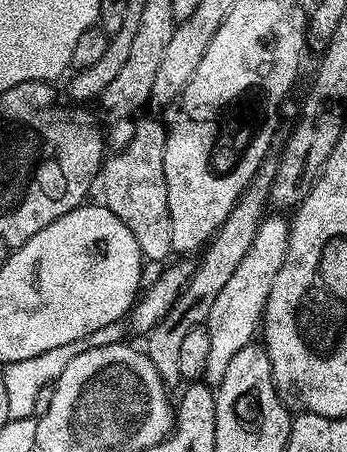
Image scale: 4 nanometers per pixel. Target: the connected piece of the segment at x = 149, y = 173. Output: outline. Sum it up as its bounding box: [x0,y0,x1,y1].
[100,134,172,261]

